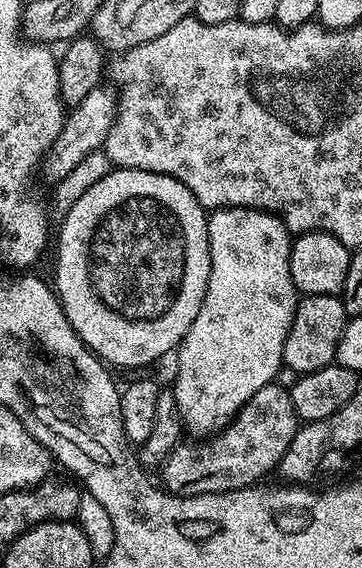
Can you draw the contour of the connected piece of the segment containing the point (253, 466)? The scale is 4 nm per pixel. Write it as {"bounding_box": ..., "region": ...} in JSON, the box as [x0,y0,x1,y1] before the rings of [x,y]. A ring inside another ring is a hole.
{"bounding_box":[158,383,298,497],"region":[[[280,383],[262,387],[262,391],[254,391],[254,395],[243,405],[240,412],[209,440],[213,440],[209,445],[199,449],[196,445],[181,443],[173,453],[168,454],[158,469],[161,479],[164,480],[163,488],[173,495],[193,497],[199,493],[225,493],[231,489],[247,489],[249,485],[263,482],[264,476],[271,469],[275,470],[286,455],[297,428],[298,418],[294,411],[291,392],[285,386],[283,389]]]}

